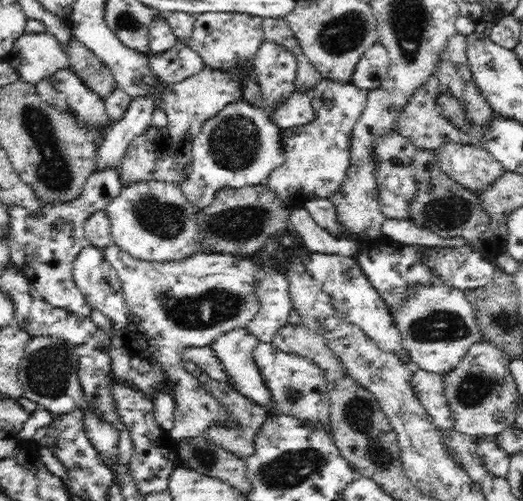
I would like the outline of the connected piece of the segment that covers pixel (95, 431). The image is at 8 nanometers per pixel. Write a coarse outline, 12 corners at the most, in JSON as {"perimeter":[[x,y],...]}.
{"perimeter":[[83,409],[88,436],[101,459],[114,473],[111,462],[118,430]]}

